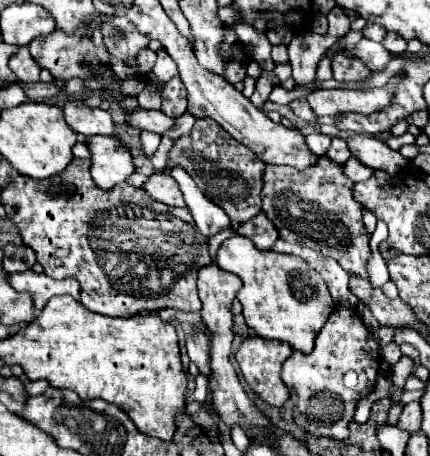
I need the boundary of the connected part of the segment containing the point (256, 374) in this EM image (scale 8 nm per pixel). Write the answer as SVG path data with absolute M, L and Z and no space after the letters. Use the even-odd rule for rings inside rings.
M252 336L246 338L238 352L236 352L236 362L242 370L242 376L246 380L246 384L252 388L252 392L256 396L260 396L264 402L268 402L270 406L284 406L288 402L288 392L286 386L280 380L280 368L284 364L284 360L292 354L292 348L284 342L276 342L276 340L264 340L260 336Z

